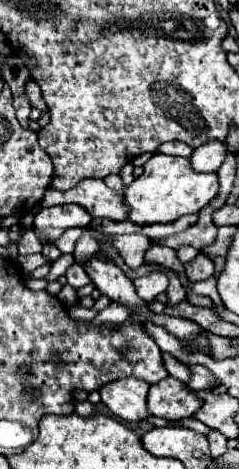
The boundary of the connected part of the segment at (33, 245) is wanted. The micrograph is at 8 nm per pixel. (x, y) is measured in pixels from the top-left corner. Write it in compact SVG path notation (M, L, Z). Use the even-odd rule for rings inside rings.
M26 231L20 241L18 241L18 253L20 255L30 255L30 253L42 253L42 243L40 239L32 233L32 231Z

